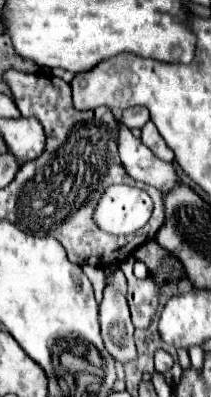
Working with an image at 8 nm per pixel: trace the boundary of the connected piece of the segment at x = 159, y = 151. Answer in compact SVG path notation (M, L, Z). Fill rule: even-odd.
M148 122L148 124L142 128L142 142L144 142L158 158L164 158L166 162L172 162L172 160L174 160L172 150L166 146L166 142L164 142L164 138L160 136L158 128L154 126L154 122Z

